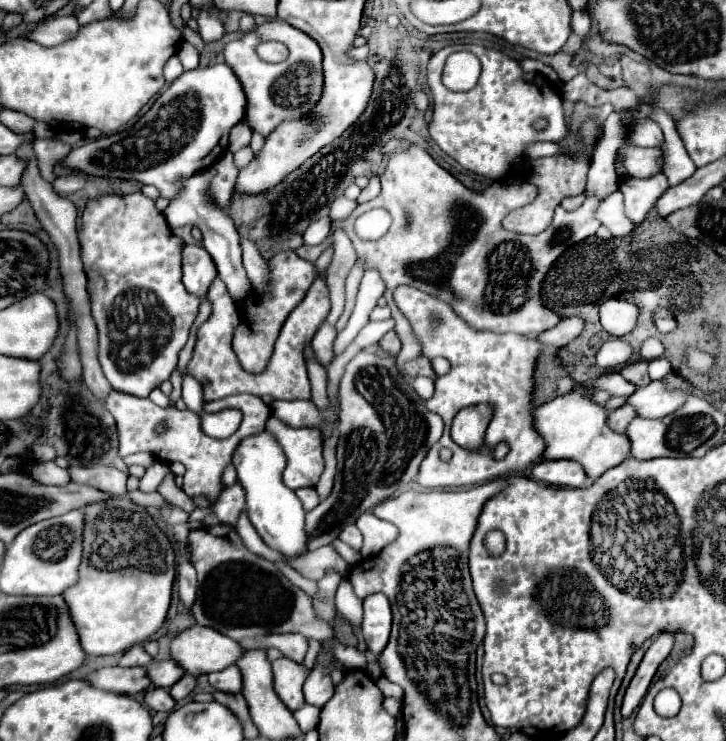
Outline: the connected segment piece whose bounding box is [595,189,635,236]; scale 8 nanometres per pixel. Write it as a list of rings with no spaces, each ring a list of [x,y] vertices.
[[[619,189],[601,200],[595,216],[613,232],[613,236],[625,236],[627,232],[631,234],[635,228],[635,224],[631,224],[623,214],[623,194]]]

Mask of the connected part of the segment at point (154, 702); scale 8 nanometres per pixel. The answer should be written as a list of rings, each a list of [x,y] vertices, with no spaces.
[[[151,688],[145,692],[145,704],[153,710],[165,710],[171,712],[175,708],[175,700],[171,698],[169,690],[165,688]]]

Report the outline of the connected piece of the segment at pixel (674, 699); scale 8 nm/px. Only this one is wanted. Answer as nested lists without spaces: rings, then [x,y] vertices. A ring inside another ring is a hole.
[[[661,690],[655,696],[655,710],[661,716],[675,716],[681,708],[682,702],[675,690]]]

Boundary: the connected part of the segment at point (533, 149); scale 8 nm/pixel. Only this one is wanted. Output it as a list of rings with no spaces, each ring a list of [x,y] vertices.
[[[549,144],[549,146],[527,146],[527,148],[525,148],[525,156],[531,160],[555,156],[555,154],[559,154],[559,152],[561,152],[561,148],[559,148],[557,144]]]

